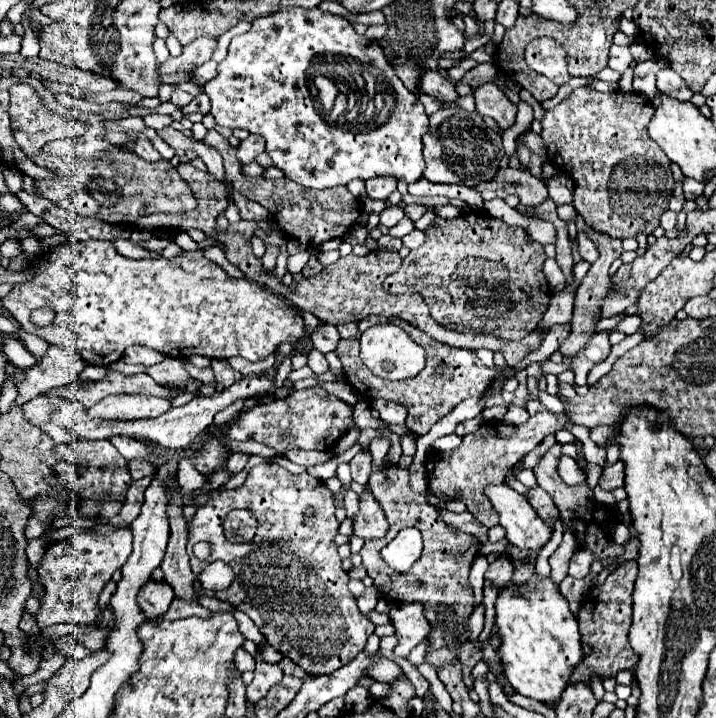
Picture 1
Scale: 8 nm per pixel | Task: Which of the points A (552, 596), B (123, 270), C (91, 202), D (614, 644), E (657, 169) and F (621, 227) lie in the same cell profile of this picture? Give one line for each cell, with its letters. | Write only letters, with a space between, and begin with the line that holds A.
A
B
C
D
E F

